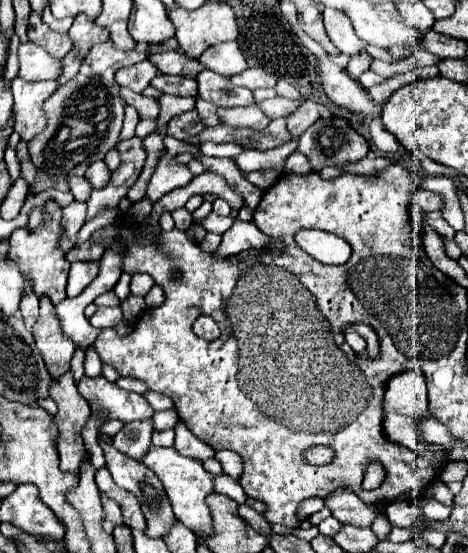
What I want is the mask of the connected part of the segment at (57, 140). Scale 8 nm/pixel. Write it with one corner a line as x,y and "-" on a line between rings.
110,41
98,43
90,49
80,65
78,75
66,85
58,87
56,93
44,103
44,115
48,117
48,125
28,143
32,163
38,169
36,181
28,187
28,193
36,195
52,187
64,193
70,191
66,179
72,175
82,177
94,161
104,159
104,155
118,143
124,119
124,101
120,101
118,97
114,73
146,57
148,53
140,51
116,51

